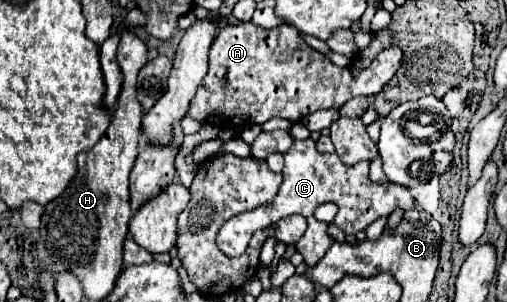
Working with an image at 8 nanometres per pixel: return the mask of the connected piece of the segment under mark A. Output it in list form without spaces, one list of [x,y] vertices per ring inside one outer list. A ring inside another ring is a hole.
[[[251,21],[241,25],[227,25],[221,29],[221,33],[215,37],[211,51],[209,51],[209,73],[205,75],[203,83],[197,89],[197,95],[191,101],[189,115],[197,121],[209,123],[213,127],[243,127],[243,125],[263,125],[271,117],[281,117],[289,121],[301,121],[313,111],[329,109],[329,107],[341,107],[345,101],[361,95],[361,91],[367,89],[363,77],[369,77],[369,73],[361,73],[356,77],[349,67],[337,67],[333,65],[325,55],[311,49],[297,27],[291,27],[287,23],[275,27],[275,29],[261,29],[253,25]],[[223,81],[229,83],[229,89],[223,91]]]

